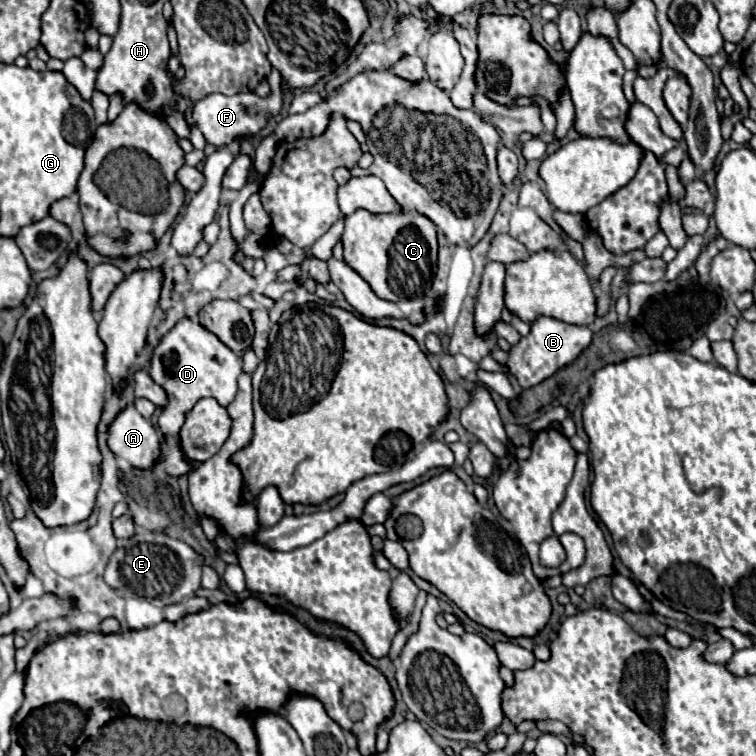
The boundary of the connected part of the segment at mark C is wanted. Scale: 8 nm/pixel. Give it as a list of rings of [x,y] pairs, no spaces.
[[[364,209],[346,217],[342,235],[344,261],[370,285],[370,289],[386,301],[412,301],[426,295],[436,277],[436,225],[410,211],[396,215],[374,215]]]

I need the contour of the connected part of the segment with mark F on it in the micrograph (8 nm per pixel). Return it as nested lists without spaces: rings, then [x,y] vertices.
[[[270,87],[268,97],[258,97],[256,93],[236,93],[230,97],[222,93],[212,93],[202,101],[194,103],[194,121],[210,145],[224,147],[234,139],[250,139],[258,135],[266,127],[268,119],[276,117],[280,111],[282,91],[278,87]]]

